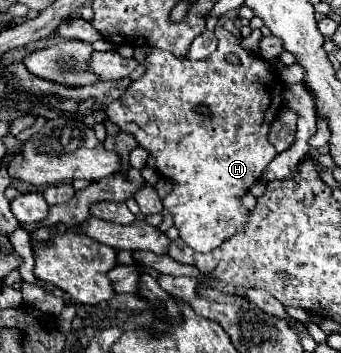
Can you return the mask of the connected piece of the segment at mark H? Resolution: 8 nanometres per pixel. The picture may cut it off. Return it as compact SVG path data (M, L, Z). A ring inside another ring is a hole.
M216 27L216 37L218 49L202 61L178 59L170 51L162 49L146 51L144 77L132 81L126 93L106 107L106 121L112 121L124 133L134 135L138 145L156 159L158 171L176 183L174 191L162 199L162 205L172 215L174 227L180 231L180 239L198 253L216 249L226 241L226 237L232 237L246 223L248 209L242 207L240 199L276 157L276 149L268 141L268 129L280 109L284 89L284 81L274 73L272 65L256 55L248 55L240 47L240 41L236 41L224 27ZM228 53L238 55L240 63L228 63ZM194 105L206 105L214 117L210 117L210 121L202 121L202 117L194 113Z

